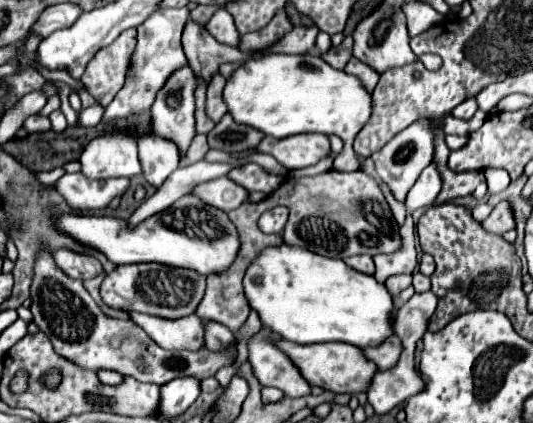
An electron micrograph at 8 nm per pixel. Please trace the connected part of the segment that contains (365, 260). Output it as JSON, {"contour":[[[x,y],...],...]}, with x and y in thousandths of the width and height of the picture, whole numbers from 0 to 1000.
{"contour":[[[666,603],[666,608],[651,608],[647,622],[677,645],[689,645],[689,650],[700,650],[704,645],[704,626],[700,626],[700,608],[692,603]]]}

